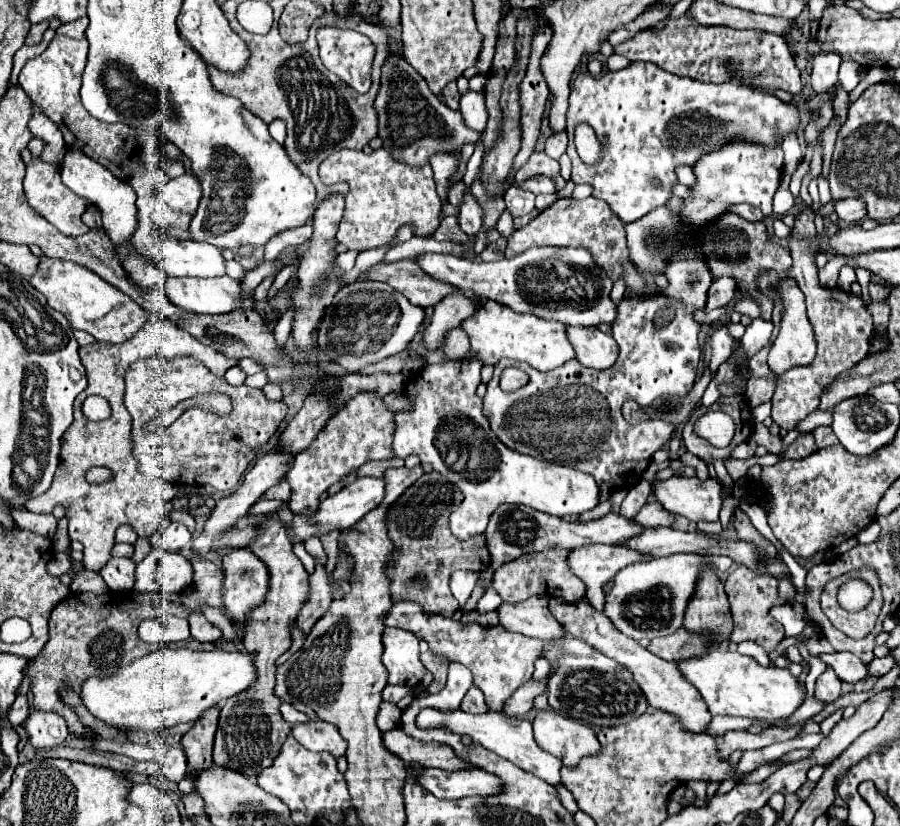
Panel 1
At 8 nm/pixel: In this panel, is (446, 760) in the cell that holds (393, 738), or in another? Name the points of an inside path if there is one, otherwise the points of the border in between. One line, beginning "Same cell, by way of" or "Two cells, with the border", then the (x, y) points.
Same cell, by way of (414, 746)

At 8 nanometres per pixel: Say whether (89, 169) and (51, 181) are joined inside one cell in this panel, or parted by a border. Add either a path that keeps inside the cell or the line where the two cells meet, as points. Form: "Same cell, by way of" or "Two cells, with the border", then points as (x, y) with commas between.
Two cells, with the border (60, 165), (60, 175), (62, 176), (63, 184), (65, 184), (67, 188), (70, 188), (73, 192), (75, 192), (77, 196), (87, 199), (90, 203)

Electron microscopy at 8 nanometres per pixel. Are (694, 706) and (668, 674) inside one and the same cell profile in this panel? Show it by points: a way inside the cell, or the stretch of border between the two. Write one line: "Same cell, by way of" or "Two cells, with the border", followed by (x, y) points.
Same cell, by way of (682, 690)

